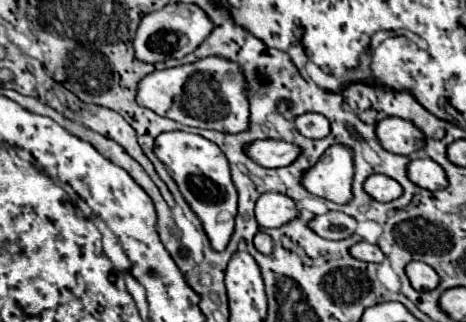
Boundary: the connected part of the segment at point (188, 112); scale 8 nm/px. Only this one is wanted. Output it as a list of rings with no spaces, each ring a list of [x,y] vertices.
[[[208,56],[178,68],[166,68],[148,74],[138,84],[138,104],[154,110],[160,116],[176,120],[186,126],[208,128],[228,134],[248,132],[250,104],[246,94],[246,80],[240,64],[224,60],[222,56]]]

